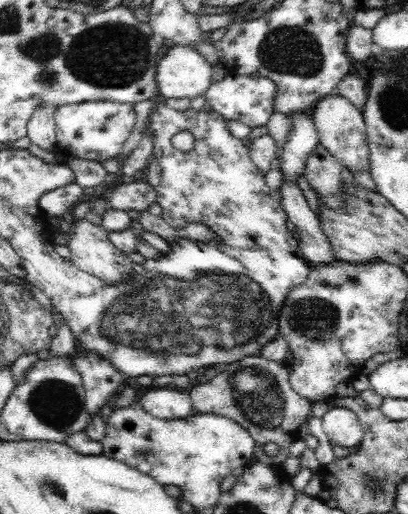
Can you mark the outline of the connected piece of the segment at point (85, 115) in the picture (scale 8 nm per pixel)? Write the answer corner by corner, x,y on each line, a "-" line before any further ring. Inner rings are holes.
96,100
80,104
60,105
55,111
56,138
58,146
68,148
72,157
94,160
104,163
112,158
119,158
136,124
135,105
130,103
117,103
115,100

